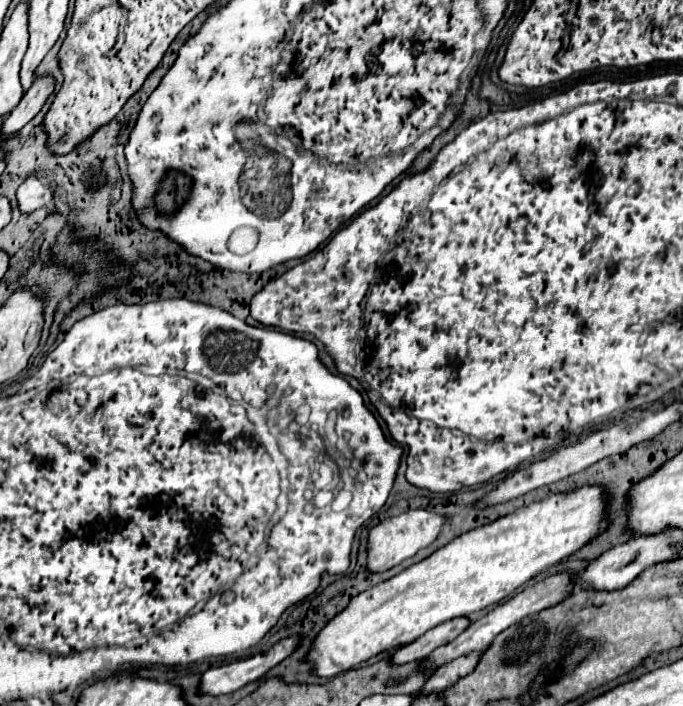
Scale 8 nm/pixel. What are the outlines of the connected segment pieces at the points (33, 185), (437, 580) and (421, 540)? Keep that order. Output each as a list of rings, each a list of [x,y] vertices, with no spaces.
[[[29,178],[23,186],[19,186],[17,208],[23,214],[31,214],[49,204],[53,204],[53,194],[49,186],[43,186],[43,182],[39,182],[39,178]]]
[[[583,486],[583,490],[573,490],[571,494],[551,494],[545,500],[533,502],[529,506],[521,506],[515,512],[501,516],[491,524],[473,528],[453,538],[449,544],[435,550],[429,558],[357,594],[347,604],[347,608],[341,610],[335,618],[331,618],[325,624],[325,628],[313,638],[311,648],[305,656],[305,662],[313,668],[317,676],[333,678],[381,652],[391,652],[397,646],[411,644],[415,638],[439,626],[441,622],[447,622],[457,616],[469,616],[491,604],[501,602],[505,596],[515,592],[519,586],[527,584],[537,574],[545,572],[549,566],[577,552],[591,538],[595,538],[603,528],[607,528],[603,498],[599,498],[599,490],[591,490],[591,486]]]
[[[409,510],[401,516],[389,518],[379,522],[369,532],[369,570],[371,572],[385,572],[403,560],[415,556],[421,548],[427,548],[439,534],[445,518],[427,510]]]

